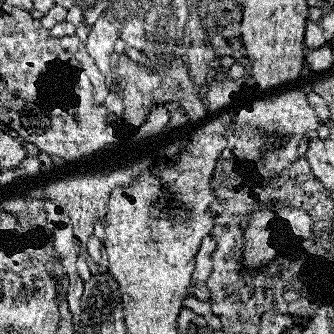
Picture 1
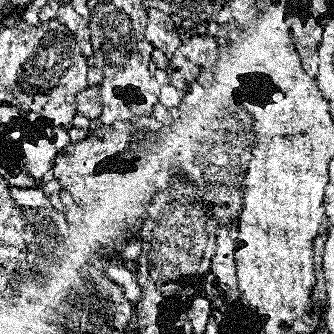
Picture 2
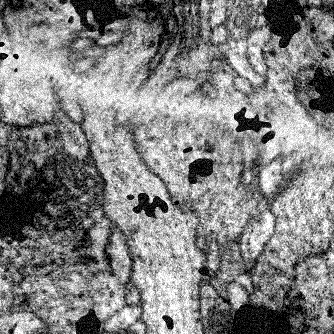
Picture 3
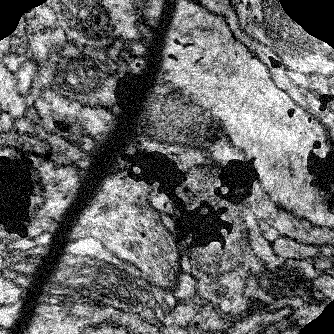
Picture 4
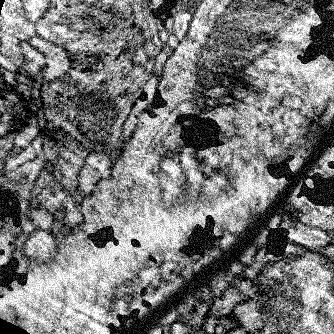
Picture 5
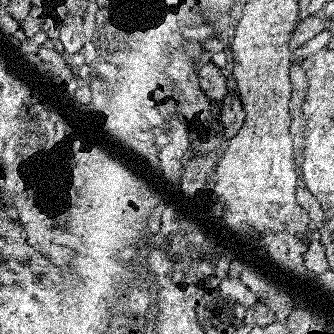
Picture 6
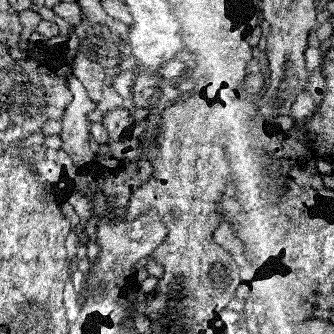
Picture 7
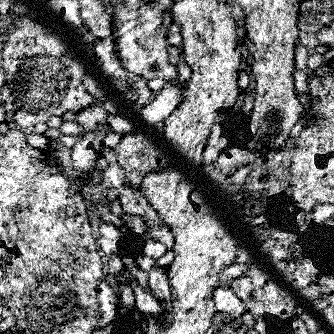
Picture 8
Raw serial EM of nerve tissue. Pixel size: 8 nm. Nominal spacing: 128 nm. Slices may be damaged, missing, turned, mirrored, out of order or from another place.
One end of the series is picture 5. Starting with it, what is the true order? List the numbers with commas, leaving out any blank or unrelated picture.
5, 7, 8, 3, 1, 6, 4, 2

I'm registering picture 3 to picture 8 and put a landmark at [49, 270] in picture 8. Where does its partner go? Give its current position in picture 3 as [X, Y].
[286, 287]

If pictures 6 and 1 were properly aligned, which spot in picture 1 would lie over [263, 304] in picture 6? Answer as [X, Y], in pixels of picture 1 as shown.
[228, 333]

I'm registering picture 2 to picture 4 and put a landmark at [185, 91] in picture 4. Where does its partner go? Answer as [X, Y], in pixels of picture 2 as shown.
[241, 126]

